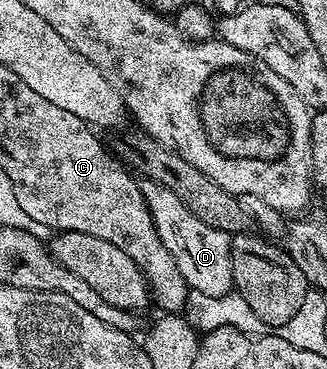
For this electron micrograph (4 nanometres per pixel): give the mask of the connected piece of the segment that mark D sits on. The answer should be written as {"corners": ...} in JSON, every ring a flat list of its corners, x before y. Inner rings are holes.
{"corners":[[145,181,142,189,144,191,144,199,148,205,148,211,154,220,154,228,158,232,166,252,170,252,170,256,174,256,174,264,178,264,180,275,188,281,189,287,195,293,205,294,214,300,223,299,227,295,224,293,233,289,232,239,230,235,218,228,210,228,210,224,202,224,202,220,198,220,198,216,194,216,194,212,190,212,186,208,186,204,182,204,182,200,178,200,178,196,174,196,174,192,170,192,170,188,166,188,157,182]]}

